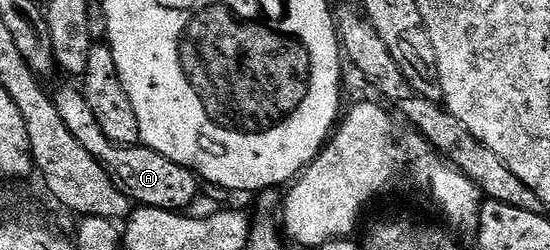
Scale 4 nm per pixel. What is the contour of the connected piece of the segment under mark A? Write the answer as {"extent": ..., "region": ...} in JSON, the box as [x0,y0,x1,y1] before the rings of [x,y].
{"extent":[54,87,201,213],"region":[[[79,87],[60,88],[54,92],[54,99],[58,114],[62,114],[62,122],[66,122],[66,130],[70,130],[70,134],[82,142],[89,154],[94,154],[102,170],[110,174],[114,186],[118,186],[118,190],[122,190],[133,205],[183,213],[201,195],[200,177],[186,166],[178,166],[178,162],[170,162],[170,158],[143,146],[121,146],[110,142],[110,138],[102,134],[102,126],[98,126],[98,118],[94,118],[94,110],[90,110],[90,102],[86,102]]]}

